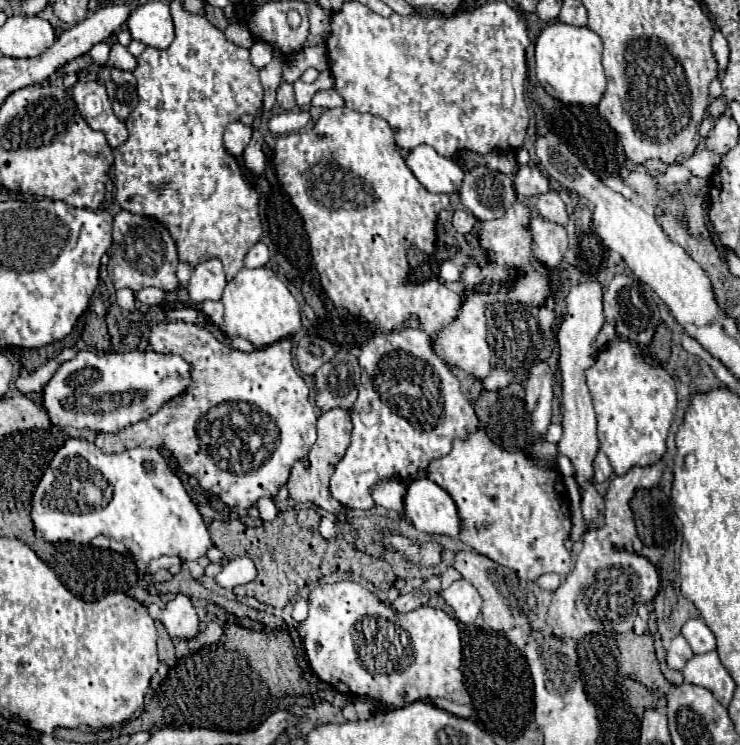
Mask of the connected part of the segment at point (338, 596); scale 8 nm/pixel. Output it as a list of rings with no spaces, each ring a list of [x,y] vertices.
[[[352,580],[314,586],[310,590],[308,606],[308,618],[300,622],[296,630],[304,642],[310,668],[322,682],[332,684],[340,692],[370,696],[394,708],[426,698],[448,698],[456,704],[470,704],[470,696],[464,688],[460,672],[460,628],[458,622],[446,612],[420,606],[408,614],[400,614],[390,604],[382,602],[374,592]]]

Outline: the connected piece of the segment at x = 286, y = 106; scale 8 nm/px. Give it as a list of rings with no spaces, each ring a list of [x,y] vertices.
[[[280,84],[280,88],[278,88],[278,92],[276,92],[276,102],[278,102],[278,106],[282,108],[282,110],[292,110],[292,108],[296,108],[296,100],[294,100],[294,90],[292,90],[292,86],[290,84]]]

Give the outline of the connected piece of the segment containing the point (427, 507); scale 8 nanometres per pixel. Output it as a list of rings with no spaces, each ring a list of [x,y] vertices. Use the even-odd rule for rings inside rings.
[[[414,480],[404,494],[404,518],[420,532],[458,536],[460,520],[452,498],[432,480]]]

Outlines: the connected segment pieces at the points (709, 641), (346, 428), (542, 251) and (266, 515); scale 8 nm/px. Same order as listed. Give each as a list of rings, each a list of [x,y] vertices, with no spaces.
[[[692,618],[682,626],[682,636],[686,638],[686,642],[692,646],[694,654],[704,654],[716,648],[716,640],[714,634],[710,632],[710,628],[704,624],[702,618]]]
[[[332,408],[328,412],[322,412],[322,416],[318,418],[318,440],[308,452],[308,466],[302,460],[298,460],[288,478],[288,492],[294,502],[310,502],[314,506],[320,506],[320,508],[324,508],[328,512],[336,512],[336,514],[344,512],[344,506],[334,502],[334,498],[330,496],[328,482],[330,482],[330,476],[332,476],[336,464],[342,460],[342,456],[350,444],[350,430],[352,430],[352,422],[350,422],[348,410]]]
[[[530,228],[532,232],[532,252],[540,264],[554,270],[566,252],[568,234],[566,228]]]
[[[260,498],[260,500],[256,502],[256,508],[258,508],[262,520],[274,520],[276,514],[278,514],[278,508],[274,506],[274,502],[272,502],[270,498]]]

